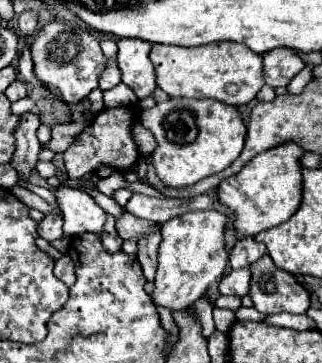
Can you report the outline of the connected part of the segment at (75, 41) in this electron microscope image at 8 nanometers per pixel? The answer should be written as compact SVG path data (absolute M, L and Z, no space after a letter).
M51 21L47 23L31 43L35 75L49 87L57 87L65 103L77 103L85 99L93 89L99 87L99 77L107 67L107 59L101 53L99 41L91 35L87 27L71 21Z

